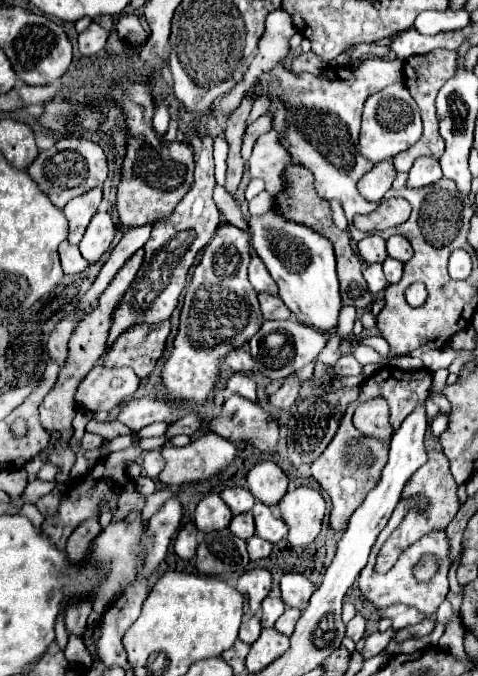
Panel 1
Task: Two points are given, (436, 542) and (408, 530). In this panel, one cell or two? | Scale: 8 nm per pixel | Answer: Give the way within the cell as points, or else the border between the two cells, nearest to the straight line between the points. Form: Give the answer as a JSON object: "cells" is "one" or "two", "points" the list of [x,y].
{"cells":"two","points":[[392,566],[398,561],[400,554],[406,552],[411,545],[416,544],[425,535],[431,534],[433,531],[445,531]]}

